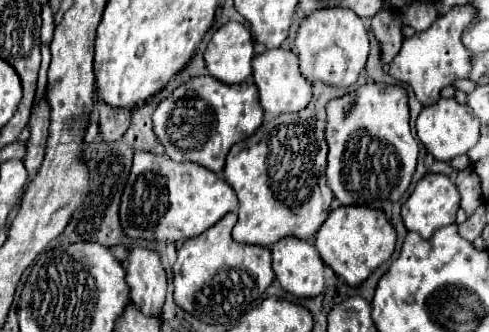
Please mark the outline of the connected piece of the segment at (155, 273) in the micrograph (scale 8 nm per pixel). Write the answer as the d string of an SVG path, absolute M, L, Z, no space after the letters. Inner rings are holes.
M135 246L127 258L127 284L131 288L131 302L143 314L161 314L167 292L167 276L161 266L161 256L155 250Z

